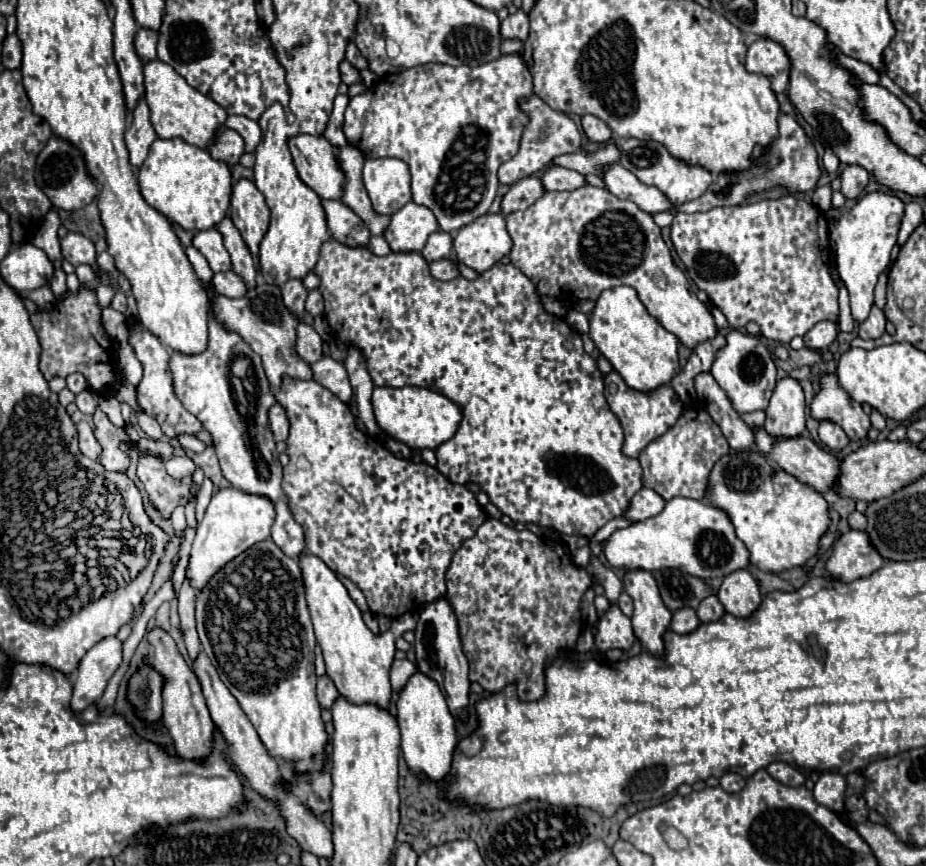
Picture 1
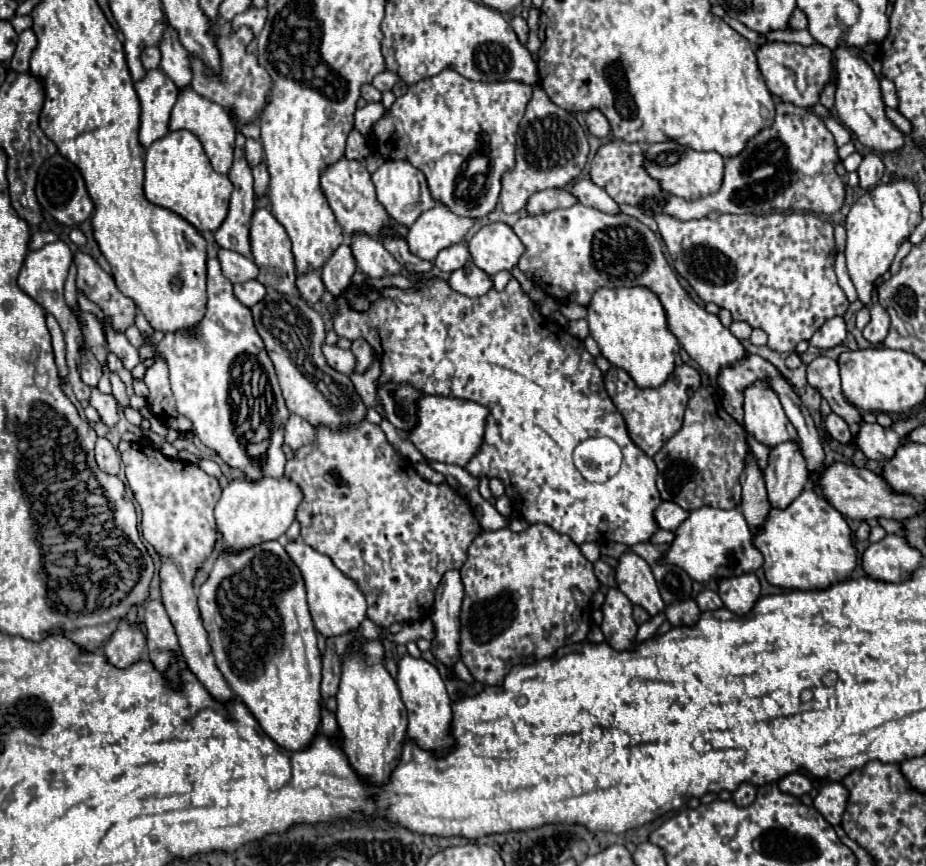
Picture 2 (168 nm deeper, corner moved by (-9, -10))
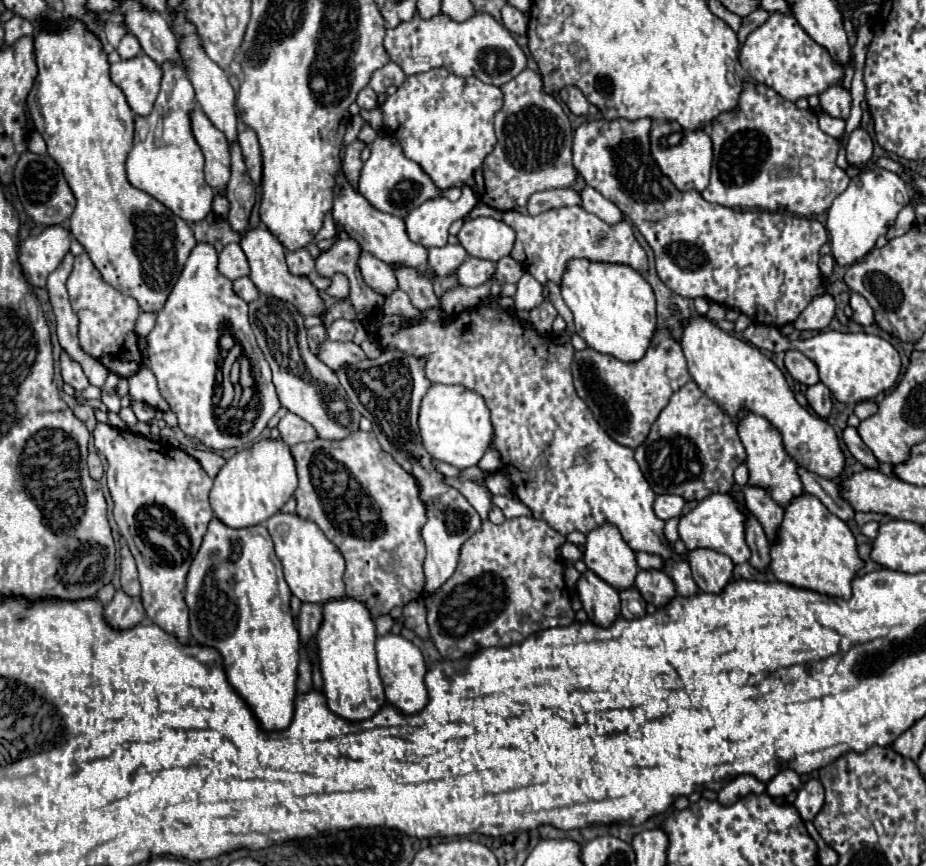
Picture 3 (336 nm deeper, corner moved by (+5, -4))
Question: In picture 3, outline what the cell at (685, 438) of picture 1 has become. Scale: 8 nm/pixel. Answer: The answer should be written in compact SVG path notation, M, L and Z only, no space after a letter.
M694 380L672 394L648 438L634 452L644 478L656 494L676 494L686 502L704 500L716 492L726 494L734 484L736 466L746 460L734 420Z

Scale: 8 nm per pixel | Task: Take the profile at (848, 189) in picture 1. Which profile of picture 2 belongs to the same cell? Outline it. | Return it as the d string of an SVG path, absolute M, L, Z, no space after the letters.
M874 152L866 154L864 160L862 160L862 164L860 164L860 168L858 168L860 186L862 188L876 186L880 182L882 174L884 174L884 162L882 162L882 158L878 154L874 154Z

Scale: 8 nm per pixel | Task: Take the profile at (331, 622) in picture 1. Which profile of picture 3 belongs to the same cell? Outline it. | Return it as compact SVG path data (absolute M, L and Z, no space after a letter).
M278 512L278 514L274 514L272 518L266 520L266 528L272 536L276 556L280 558L280 562L284 566L284 578L290 586L290 592L300 602L310 602L310 604L324 606L330 600L346 596L344 558L314 522L302 520L296 514Z

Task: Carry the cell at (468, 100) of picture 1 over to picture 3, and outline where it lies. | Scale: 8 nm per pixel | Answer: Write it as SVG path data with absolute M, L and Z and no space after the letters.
M432 68L408 76L398 90L384 102L384 128L394 136L404 156L418 162L440 190L470 186L476 188L474 172L494 150L494 114L502 108L498 86L484 84L478 78L460 78L444 68Z

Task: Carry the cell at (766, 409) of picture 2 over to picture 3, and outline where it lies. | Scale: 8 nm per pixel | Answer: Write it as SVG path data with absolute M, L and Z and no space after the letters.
M746 412L746 416L738 418L738 436L744 444L744 450L748 454L748 470L750 470L750 482L748 484L756 484L762 486L770 492L770 496L786 506L794 496L802 494L802 482L796 474L796 462L792 460L792 456L786 452L786 446L782 444L782 436L780 432L762 416L754 414L754 412Z

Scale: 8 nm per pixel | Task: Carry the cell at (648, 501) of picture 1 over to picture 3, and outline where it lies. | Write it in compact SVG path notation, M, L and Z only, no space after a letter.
M666 494L666 496L656 496L656 502L654 502L654 512L658 518L662 520L670 520L670 518L676 518L682 514L682 508L684 508L684 500L680 496L672 496L672 494Z

